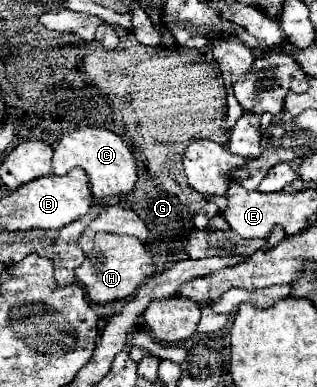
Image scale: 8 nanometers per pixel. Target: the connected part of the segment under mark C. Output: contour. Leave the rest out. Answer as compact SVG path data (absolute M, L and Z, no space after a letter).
M80 126L68 134L62 136L58 144L54 144L54 174L64 176L74 166L84 168L84 172L90 178L92 192L96 198L112 198L112 196L126 196L134 190L134 184L138 180L136 174L136 160L128 144L114 132L104 128L88 128Z

